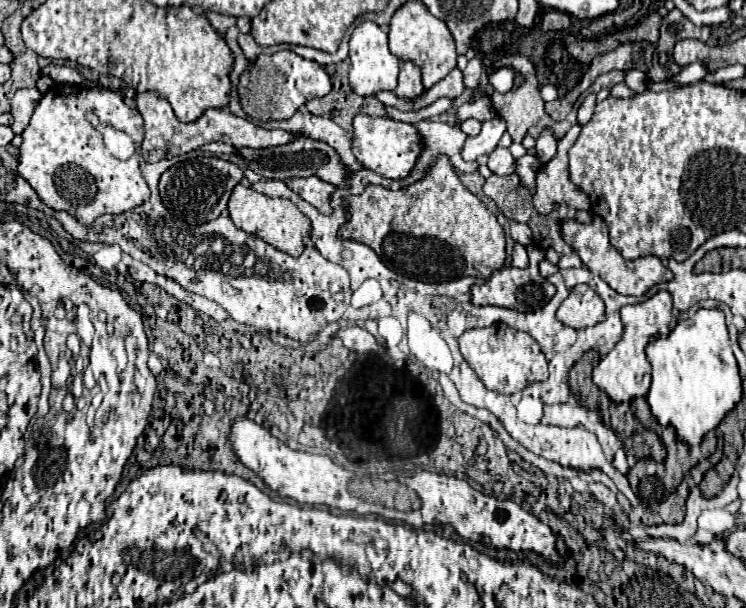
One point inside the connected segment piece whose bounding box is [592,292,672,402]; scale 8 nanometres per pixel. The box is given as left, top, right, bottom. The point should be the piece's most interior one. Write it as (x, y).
(624, 374)

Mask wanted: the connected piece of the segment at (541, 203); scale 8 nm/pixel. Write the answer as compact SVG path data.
M576 124L576 126L572 126L572 128L568 130L568 134L558 142L558 152L556 152L556 156L554 156L550 162L546 162L546 164L540 168L540 172L538 172L538 178L536 178L538 188L536 188L536 194L534 194L534 206L536 206L536 210L538 210L540 214L552 212L554 206L568 206L568 208L576 208L576 210L590 210L590 200L588 200L588 196L584 196L584 192L580 192L580 190L568 180L568 150L570 150L570 146L576 142L578 134L580 134L580 126Z

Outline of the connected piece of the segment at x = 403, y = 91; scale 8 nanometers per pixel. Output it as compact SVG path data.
M404 62L396 86L396 96L398 98L416 98L424 92L422 80L420 80L420 70L412 62Z

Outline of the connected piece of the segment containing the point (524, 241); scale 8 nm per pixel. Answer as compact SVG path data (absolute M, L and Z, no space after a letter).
M510 222L510 236L514 238L514 242L518 242L518 244L522 244L522 246L532 244L532 230L530 230L528 224Z

